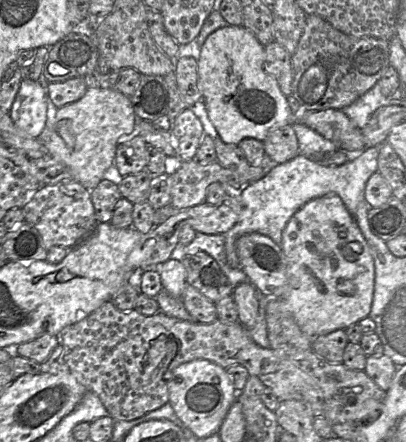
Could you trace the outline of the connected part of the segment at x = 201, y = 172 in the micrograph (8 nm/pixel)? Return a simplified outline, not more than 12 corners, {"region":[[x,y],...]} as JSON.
{"region":[[264,154],[245,175],[218,162],[181,162],[170,175],[176,210],[204,203],[212,183],[244,190],[278,164]]}

